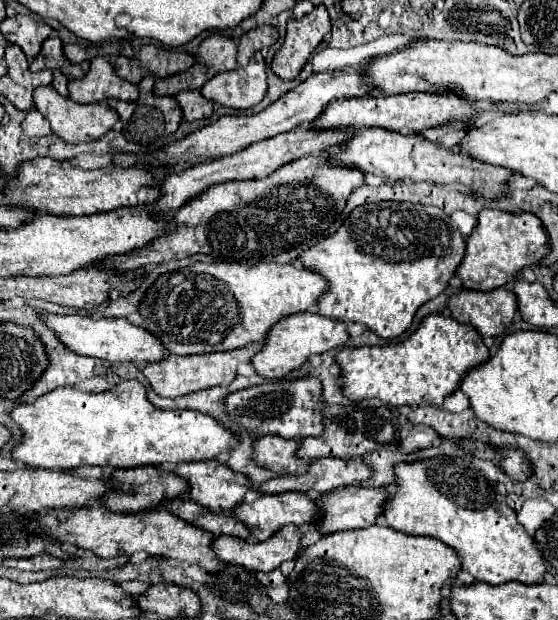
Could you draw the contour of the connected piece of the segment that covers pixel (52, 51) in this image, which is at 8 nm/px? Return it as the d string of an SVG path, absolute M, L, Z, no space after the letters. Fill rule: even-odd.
M56 35L46 39L40 55L36 55L36 59L30 65L30 71L40 71L40 69L54 71L54 69L58 69L58 71L64 71L64 75L68 75L68 79L72 79L72 63L68 63L68 59L64 57L62 47L64 45Z

